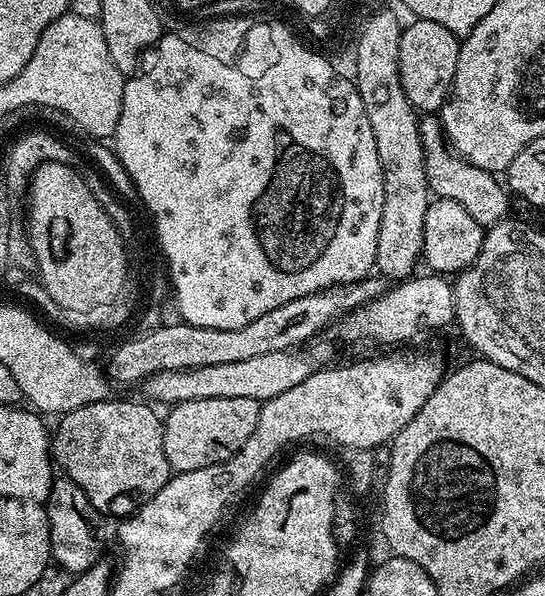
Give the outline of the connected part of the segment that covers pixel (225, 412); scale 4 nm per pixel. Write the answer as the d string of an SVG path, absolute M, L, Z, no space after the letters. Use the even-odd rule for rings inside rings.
M193 399L180 405L170 406L170 408L166 410L167 413L165 413L163 423L163 442L165 443L165 459L169 459L172 470L174 470L175 473L197 471L197 467L213 467L213 463L228 461L234 453L241 451L245 439L249 439L249 435L253 435L253 427L257 427L257 419L259 418L259 406L260 402L254 401L253 399Z

